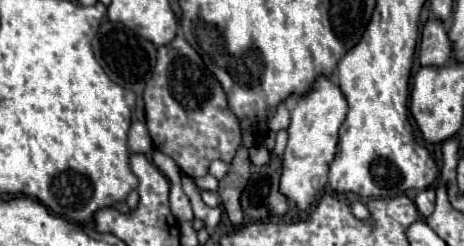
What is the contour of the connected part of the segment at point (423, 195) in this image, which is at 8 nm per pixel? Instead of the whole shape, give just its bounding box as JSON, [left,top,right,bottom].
[416,189,436,217]

